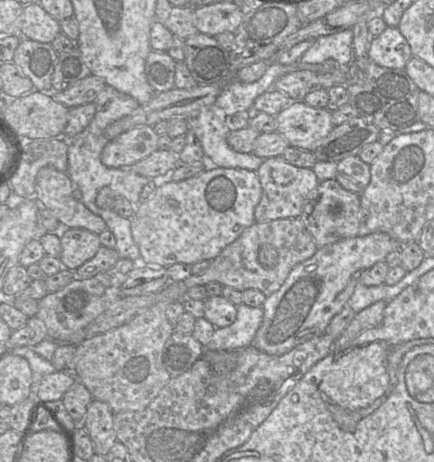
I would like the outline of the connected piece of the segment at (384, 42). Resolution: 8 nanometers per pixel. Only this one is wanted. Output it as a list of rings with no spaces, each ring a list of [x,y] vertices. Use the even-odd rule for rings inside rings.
[[[387,26],[380,35],[372,37],[367,56],[379,66],[404,69],[413,55],[398,27]]]

